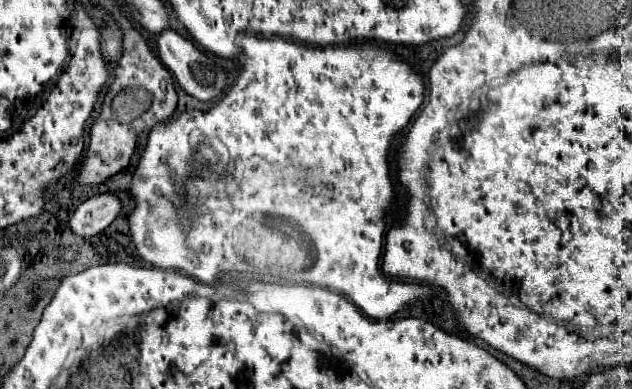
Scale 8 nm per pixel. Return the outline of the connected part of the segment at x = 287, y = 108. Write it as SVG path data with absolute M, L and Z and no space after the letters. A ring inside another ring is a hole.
M241 35L239 45L247 57L241 75L213 109L184 112L179 119L159 123L150 131L147 147L131 183L135 211L129 215L135 251L139 251L139 255L149 263L137 254L141 261L127 264L147 269L183 271L201 283L213 283L219 279L217 275L230 273L230 277L220 278L217 283L237 285L239 281L259 281L272 285L323 287L347 297L371 319L387 319L407 303L413 303L421 295L429 295L429 287L391 281L379 269L385 213L393 207L393 185L387 171L391 135L385 135L381 127L405 127L411 121L423 103L421 77L401 57L375 45L319 49L281 37L263 39L255 35ZM175 178L179 179L177 181L197 181L204 198L219 198L219 210L215 210L213 224L207 227L191 225L187 229L193 229L197 237L207 237L207 247L203 249L189 247L187 235L179 223L177 207L161 193L161 189L175 189ZM259 217L265 217L265 223L285 221L299 229L303 241L307 243L311 265L289 277L255 271L255 267L239 255L235 243L241 225L245 229L249 219Z

